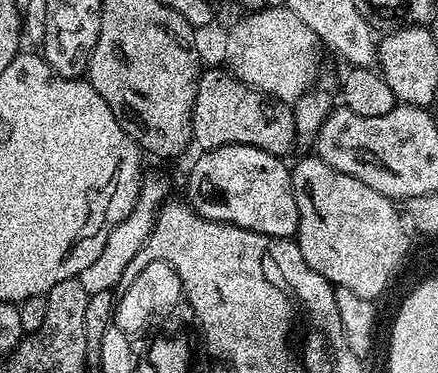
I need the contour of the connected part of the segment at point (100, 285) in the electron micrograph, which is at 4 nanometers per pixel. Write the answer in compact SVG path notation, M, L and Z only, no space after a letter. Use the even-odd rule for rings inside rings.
M147 170L142 174L139 185L139 195L137 203L134 204L133 211L110 232L109 238L105 241L104 250L97 257L96 262L90 267L85 267L78 277L79 282L88 296L100 291L114 290L115 285L122 282L124 271L129 265L134 255L137 255L141 247L146 243L152 228L155 225L156 215L160 207L166 202L167 179L159 171Z

